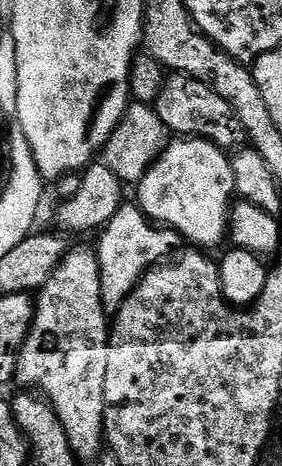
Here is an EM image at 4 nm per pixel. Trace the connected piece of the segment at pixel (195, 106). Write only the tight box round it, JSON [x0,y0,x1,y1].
[155,72,246,150]

